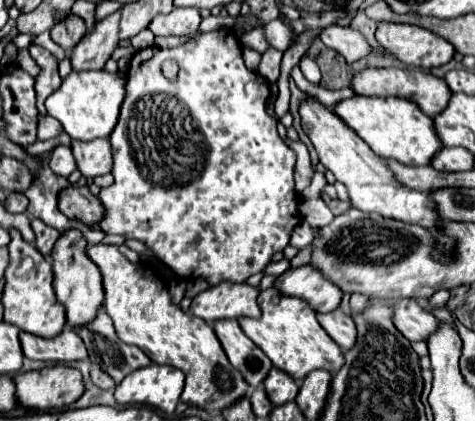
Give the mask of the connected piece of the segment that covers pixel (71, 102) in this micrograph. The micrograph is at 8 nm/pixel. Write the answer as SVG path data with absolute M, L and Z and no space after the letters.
M85 70L85 72L71 72L59 90L55 90L45 106L49 116L57 118L65 132L75 140L95 140L107 138L117 124L119 106L125 98L125 78L119 74L109 74L105 70Z

